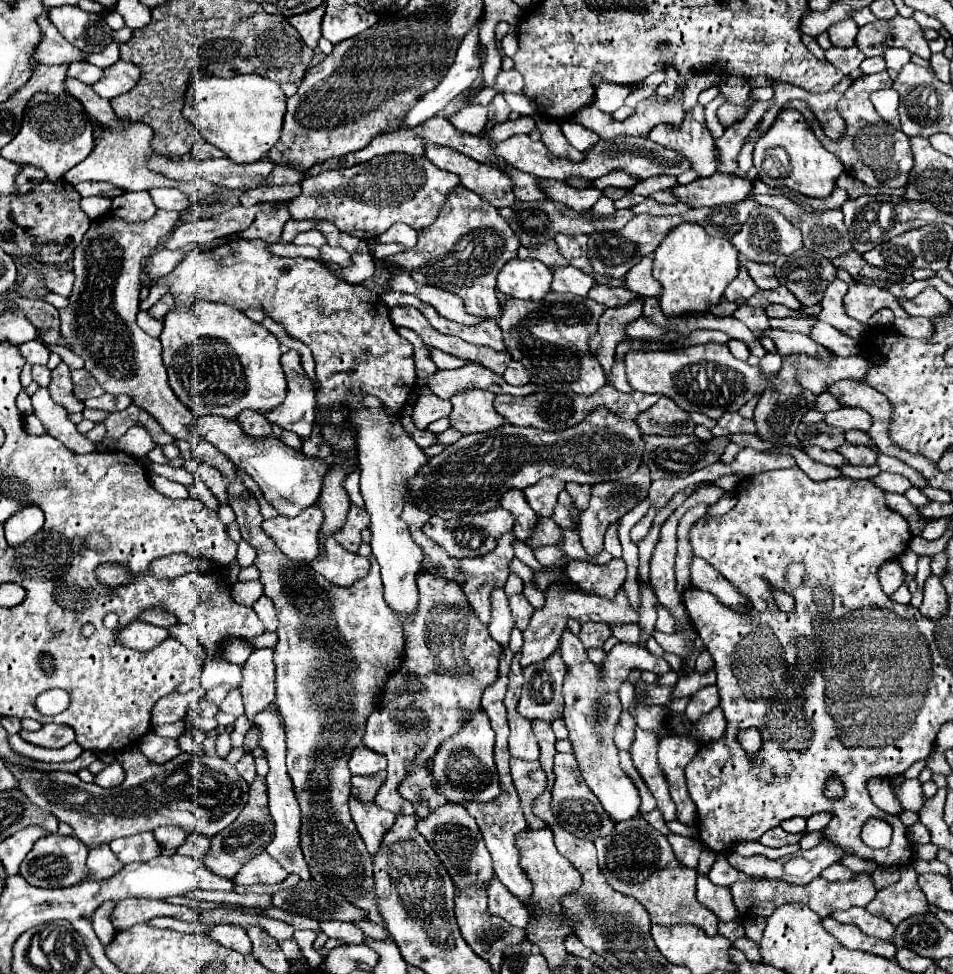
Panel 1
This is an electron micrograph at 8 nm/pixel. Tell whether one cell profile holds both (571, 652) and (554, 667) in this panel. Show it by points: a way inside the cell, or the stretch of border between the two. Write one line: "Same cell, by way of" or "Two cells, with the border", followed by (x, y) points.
Two cells, with the border (559, 648), (561, 657), (567, 666), (567, 674), (565, 675), (562, 688), (564, 699), (562, 718)

